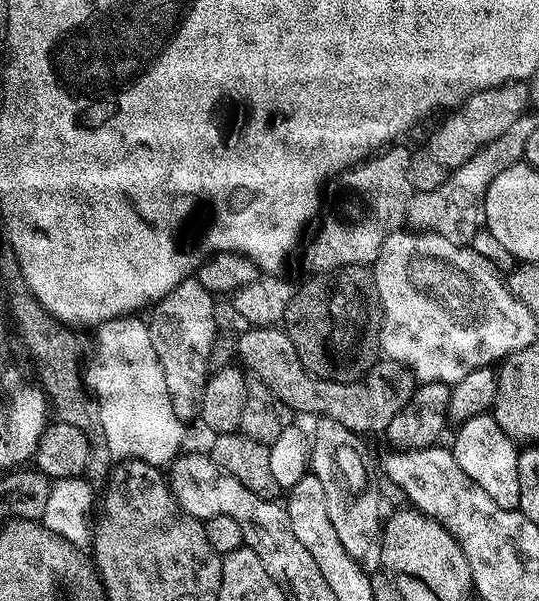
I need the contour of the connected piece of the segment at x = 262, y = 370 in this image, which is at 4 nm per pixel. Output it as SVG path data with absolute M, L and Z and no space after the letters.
M251 326L246 330L248 332L239 340L239 352L243 355L242 367L250 375L261 378L261 382L265 382L265 386L269 386L269 390L273 390L275 397L281 402L285 402L285 406L290 408L292 413L304 412L307 416L315 416L314 418L336 420L351 432L383 434L386 433L389 422L393 422L393 418L401 411L401 406L405 406L405 402L409 402L409 398L413 398L415 393L417 381L414 372L407 369L404 364L398 364L395 360L380 359L368 370L364 379L354 380L348 384L320 380L301 362L300 351L296 341L292 340L290 331L279 326Z

